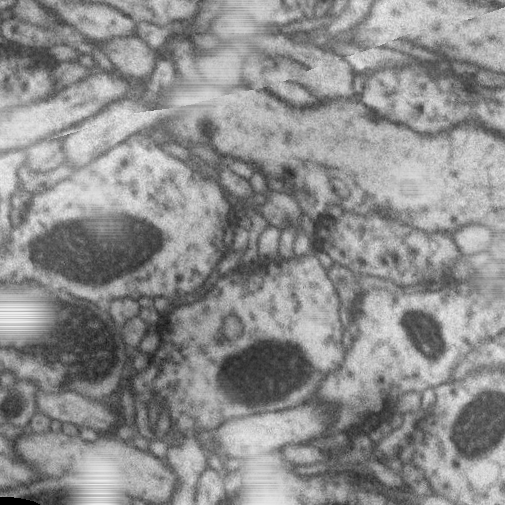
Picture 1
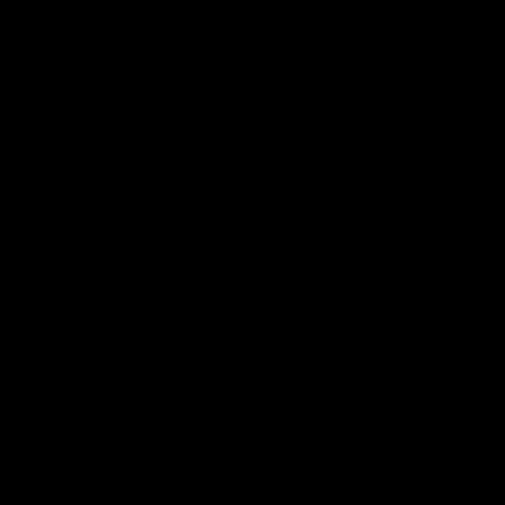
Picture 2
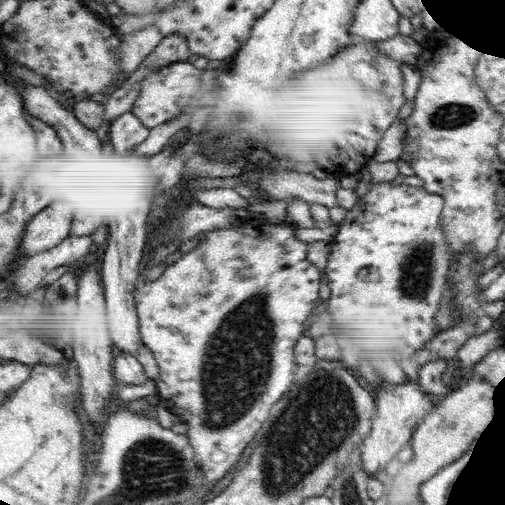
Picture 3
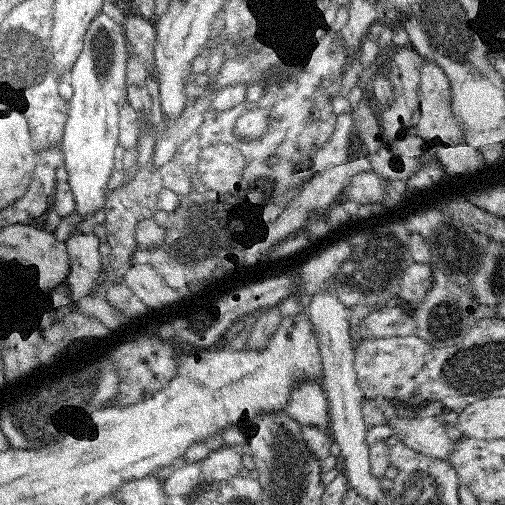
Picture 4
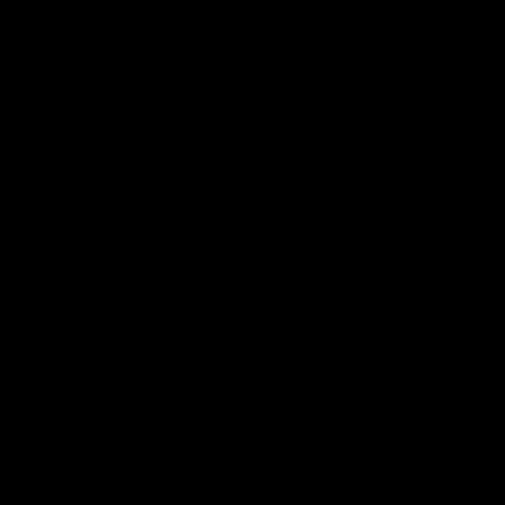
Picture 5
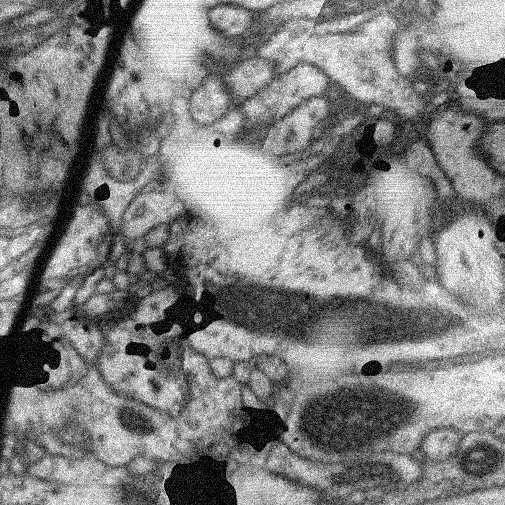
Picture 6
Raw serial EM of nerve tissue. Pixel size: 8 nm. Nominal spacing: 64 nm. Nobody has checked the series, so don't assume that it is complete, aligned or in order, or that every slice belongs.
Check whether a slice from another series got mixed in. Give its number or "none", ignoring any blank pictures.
4

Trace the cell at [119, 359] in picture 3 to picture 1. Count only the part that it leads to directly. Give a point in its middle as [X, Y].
[46, 156]

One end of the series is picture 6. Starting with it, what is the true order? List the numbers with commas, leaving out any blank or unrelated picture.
6, 3, 1

